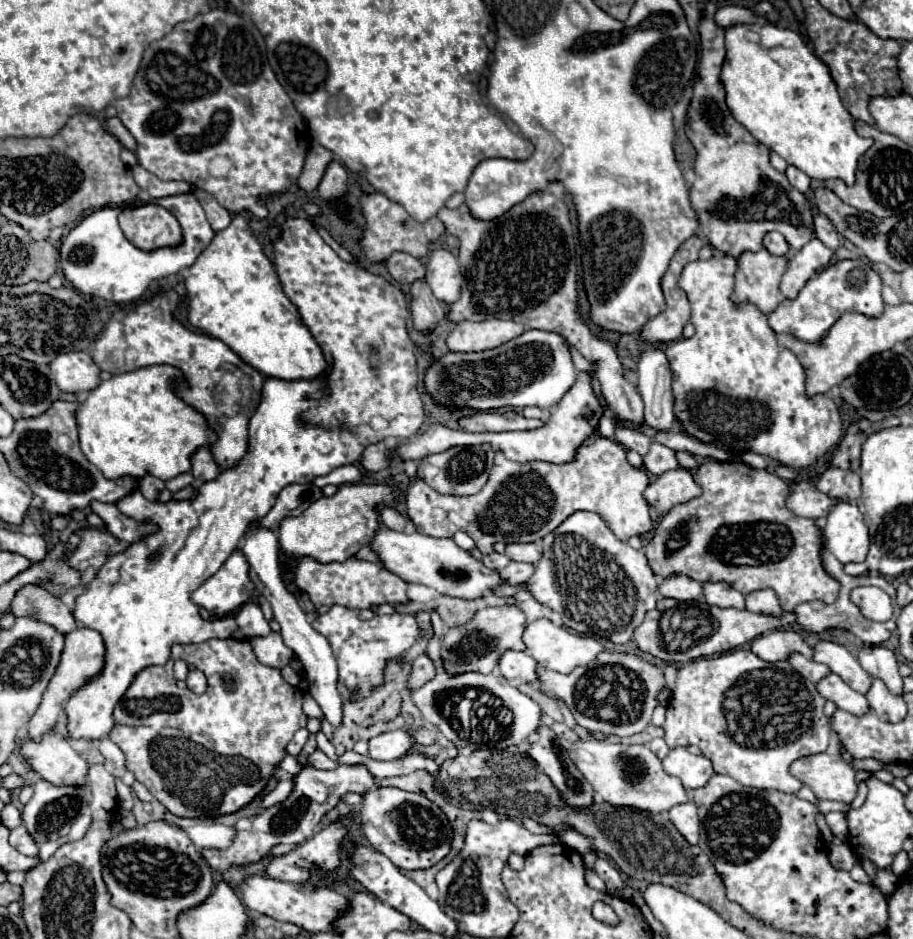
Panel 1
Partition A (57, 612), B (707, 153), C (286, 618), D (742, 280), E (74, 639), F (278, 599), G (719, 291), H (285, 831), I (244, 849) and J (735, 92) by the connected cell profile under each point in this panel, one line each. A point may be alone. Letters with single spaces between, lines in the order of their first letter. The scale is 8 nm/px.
A
B
C F
D
E
G
H I
J

